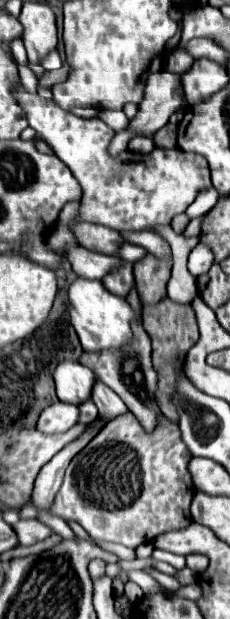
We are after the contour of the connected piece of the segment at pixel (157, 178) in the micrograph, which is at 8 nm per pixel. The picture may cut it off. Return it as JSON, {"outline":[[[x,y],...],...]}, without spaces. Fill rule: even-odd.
{"outline":[[[22,84],[16,86],[16,102],[20,102],[28,126],[52,146],[54,154],[72,170],[84,190],[80,218],[54,228],[48,236],[48,246],[56,252],[62,252],[66,244],[78,244],[70,230],[76,222],[104,224],[114,230],[150,230],[158,224],[170,224],[176,214],[184,212],[190,202],[194,202],[198,192],[212,186],[208,162],[204,162],[200,154],[188,154],[180,148],[154,148],[150,154],[134,154],[126,150],[118,158],[110,158],[108,144],[116,132],[100,118],[78,118],[56,106],[54,100],[26,92]]]}

